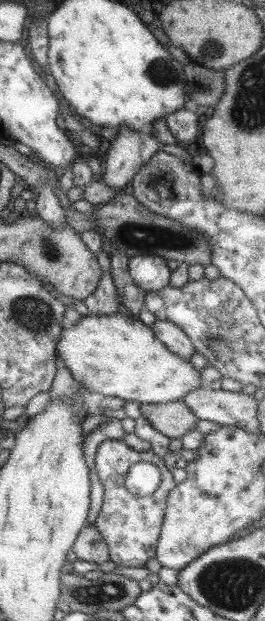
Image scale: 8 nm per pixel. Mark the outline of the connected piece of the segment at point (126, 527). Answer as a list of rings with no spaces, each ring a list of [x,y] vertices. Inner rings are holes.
[[[103,440],[94,453],[94,466],[99,483],[102,485],[103,496],[102,506],[92,524],[108,547],[108,559],[117,568],[141,567],[148,559],[155,557],[154,553],[166,508],[166,495],[175,485],[172,475],[165,468],[162,458],[150,449],[137,452],[122,440]],[[138,461],[152,463],[160,471],[161,479],[152,495],[135,497],[124,488],[123,482],[129,466]]]

